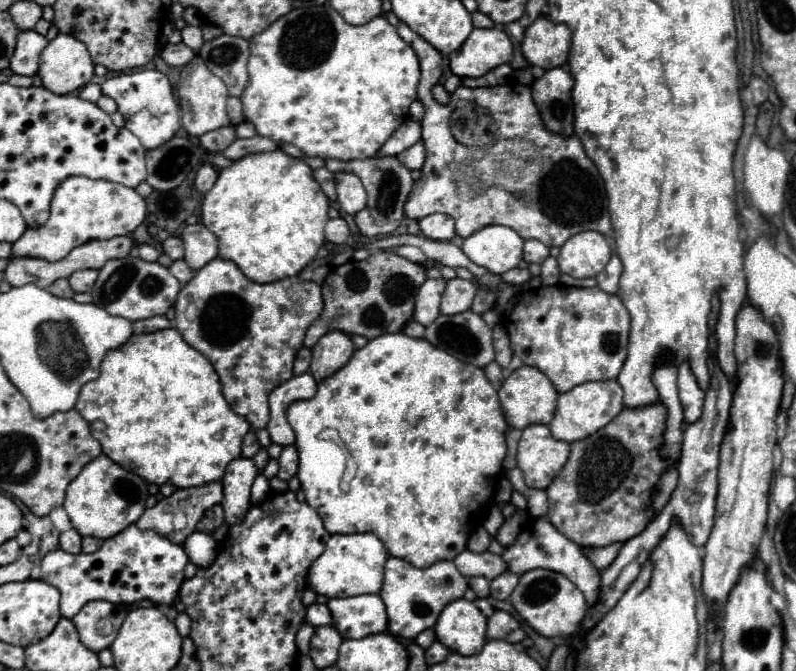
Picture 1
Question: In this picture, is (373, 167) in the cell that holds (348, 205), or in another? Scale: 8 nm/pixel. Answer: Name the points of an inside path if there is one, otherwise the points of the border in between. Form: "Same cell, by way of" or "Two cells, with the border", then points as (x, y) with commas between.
Two cells, with the border (334, 174), (340, 172), (354, 173), (365, 186), (368, 195), (366, 207), (354, 216)

